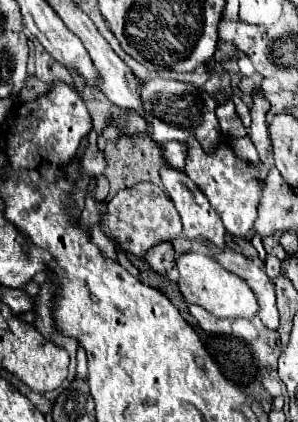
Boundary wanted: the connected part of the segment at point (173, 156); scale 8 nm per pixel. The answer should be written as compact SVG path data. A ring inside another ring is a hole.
M168 142L162 146L162 158L170 168L184 170L184 160L186 160L186 146L178 142Z

